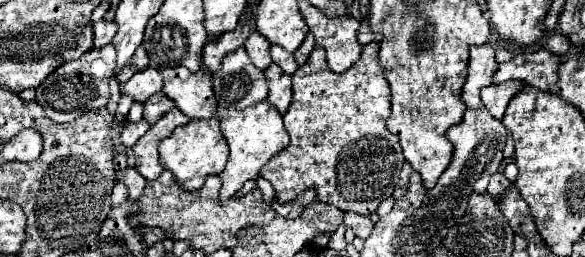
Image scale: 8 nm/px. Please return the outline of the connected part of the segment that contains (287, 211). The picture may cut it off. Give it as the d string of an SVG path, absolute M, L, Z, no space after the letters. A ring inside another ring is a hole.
M308 189L296 199L285 203L285 205L279 205L277 201L273 201L273 209L275 209L279 215L287 217L287 219L295 219L295 217L298 217L309 203L315 201L315 195L316 192L314 189Z

